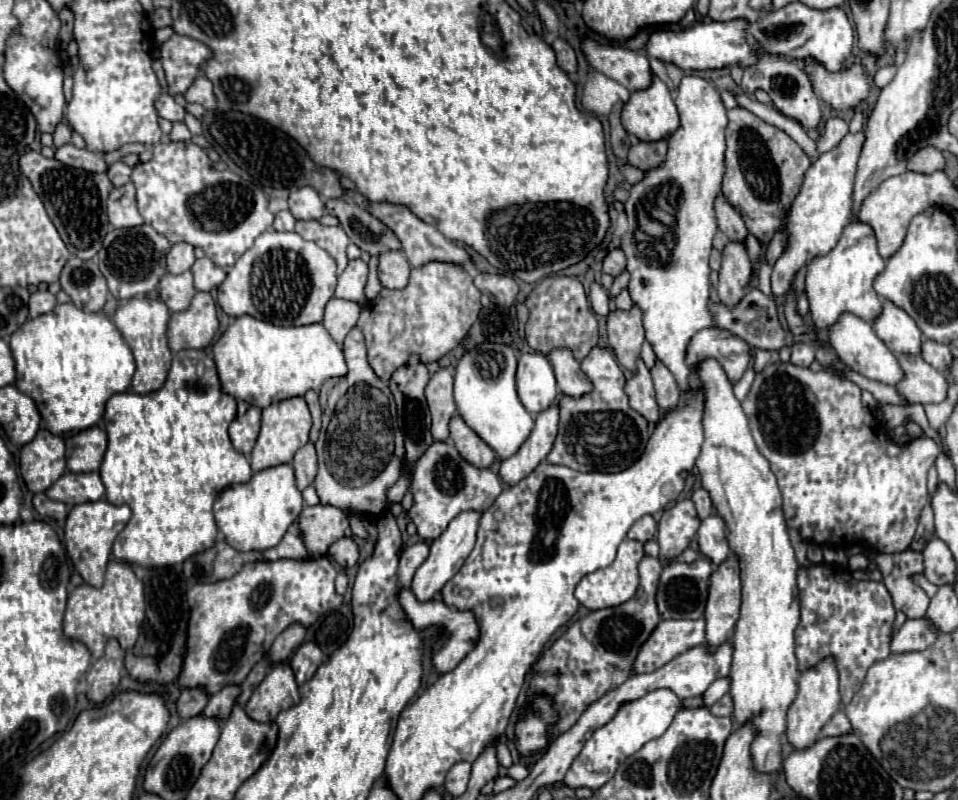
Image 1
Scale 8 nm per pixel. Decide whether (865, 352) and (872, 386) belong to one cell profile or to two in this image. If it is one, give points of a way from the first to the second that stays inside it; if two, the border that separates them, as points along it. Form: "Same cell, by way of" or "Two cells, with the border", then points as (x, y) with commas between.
Two cells, with the border (847, 367), (850, 367), (854, 372), (859, 372), (870, 380), (877, 380), (878, 382), (894, 386)

